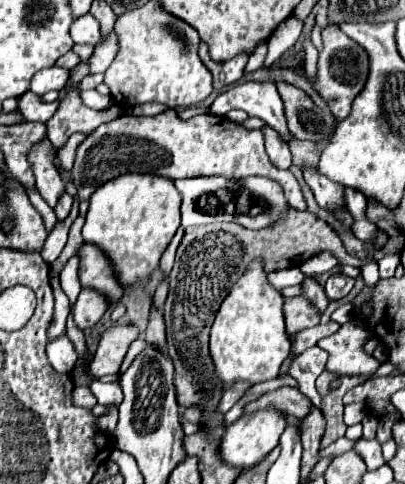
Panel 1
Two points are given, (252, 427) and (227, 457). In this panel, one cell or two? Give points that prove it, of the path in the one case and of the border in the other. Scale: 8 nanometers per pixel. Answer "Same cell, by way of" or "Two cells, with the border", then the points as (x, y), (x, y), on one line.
Same cell, by way of (227, 455)

